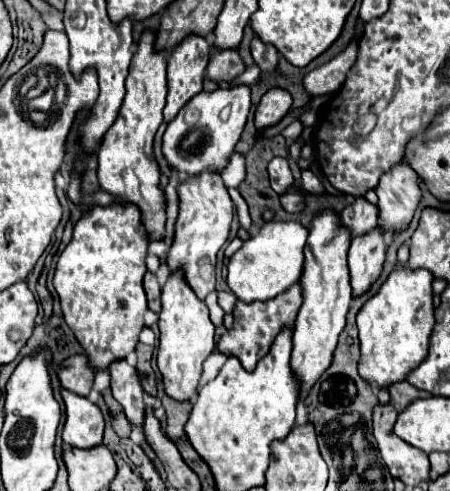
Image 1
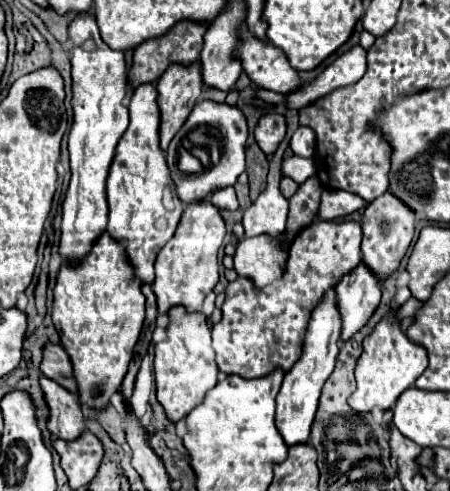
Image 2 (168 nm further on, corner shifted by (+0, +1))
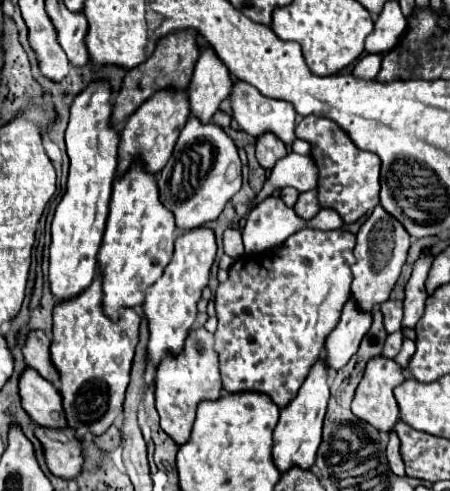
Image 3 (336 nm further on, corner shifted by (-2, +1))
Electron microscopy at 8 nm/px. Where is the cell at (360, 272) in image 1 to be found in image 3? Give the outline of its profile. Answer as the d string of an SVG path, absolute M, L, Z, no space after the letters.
M353 298L343 306L341 318L333 332L325 340L325 362L329 368L341 368L357 352L359 342L363 340L369 324L373 322L371 312L361 312Z

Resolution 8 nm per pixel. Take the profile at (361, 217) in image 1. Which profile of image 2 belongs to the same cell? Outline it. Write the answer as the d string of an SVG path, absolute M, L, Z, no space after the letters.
M313 222L303 228L289 250L285 272L267 288L255 288L247 278L237 278L225 288L221 322L213 326L213 350L223 374L263 378L275 368L289 372L301 358L305 330L313 308L361 262L359 222Z

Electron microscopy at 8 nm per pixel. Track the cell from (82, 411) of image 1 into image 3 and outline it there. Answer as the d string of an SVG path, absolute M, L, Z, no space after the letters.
M25 368L25 372L21 374L19 394L23 408L33 418L33 422L45 428L67 426L61 392L43 376L39 376L33 368Z

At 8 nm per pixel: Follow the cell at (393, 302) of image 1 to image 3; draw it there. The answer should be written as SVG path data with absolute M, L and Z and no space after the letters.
M377 356L373 360L367 362L367 368L365 368L365 374L363 374L363 380L359 382L359 388L355 392L355 398L353 398L353 404L351 404L351 410L357 418L369 422L371 426L375 426L377 430L393 430L395 422L399 420L399 408L397 408L397 400L393 396L393 390L403 384L407 380L405 372L401 372L401 366L393 360L393 358L387 358L387 356Z

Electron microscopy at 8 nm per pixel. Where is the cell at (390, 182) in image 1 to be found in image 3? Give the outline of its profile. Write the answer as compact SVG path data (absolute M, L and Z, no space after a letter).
M375 206L371 216L361 224L357 232L357 246L353 250L357 262L351 266L353 270L351 294L355 296L357 304L363 310L373 310L375 304L381 304L389 298L401 274L401 266L407 260L407 252L411 246L409 238L411 236L409 232L405 232L405 228L401 228L401 222L393 220L393 216L389 216L389 212L385 212L385 208L381 206Z

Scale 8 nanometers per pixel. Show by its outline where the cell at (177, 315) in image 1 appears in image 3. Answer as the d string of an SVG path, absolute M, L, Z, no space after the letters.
M205 328L191 330L181 354L165 356L157 366L155 374L155 400L159 412L160 426L177 442L185 444L191 434L195 420L195 408L201 400L215 400L221 396L221 372L217 352L213 348L213 334Z

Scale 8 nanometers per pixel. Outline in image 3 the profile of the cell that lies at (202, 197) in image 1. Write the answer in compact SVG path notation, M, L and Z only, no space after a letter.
M201 226L183 232L175 240L175 252L169 266L165 266L163 276L149 286L143 302L143 312L149 320L147 356L155 360L155 364L161 362L165 352L179 354L183 350L187 332L197 316L197 302L201 300L201 292L205 286L209 286L215 256L217 256L217 240L211 228Z

